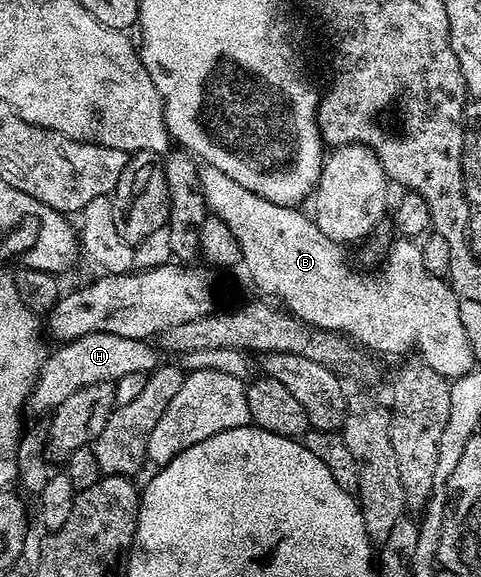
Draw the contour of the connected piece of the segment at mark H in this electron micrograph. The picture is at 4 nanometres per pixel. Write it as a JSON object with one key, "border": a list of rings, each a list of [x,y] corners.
{"border":[[[91,333],[78,340],[61,343],[45,357],[28,401],[30,410],[49,413],[79,388],[96,383],[116,383],[126,374],[148,374],[162,362],[161,351],[145,339],[117,336],[114,333]]]}

